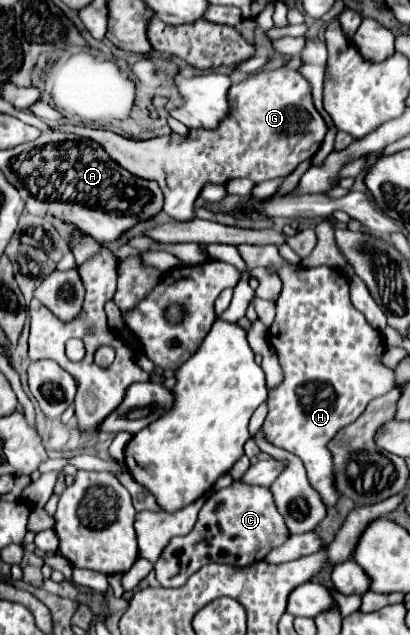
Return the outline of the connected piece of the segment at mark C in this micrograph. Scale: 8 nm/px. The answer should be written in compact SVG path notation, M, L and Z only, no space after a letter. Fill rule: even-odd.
M234 481L230 487L214 491L206 499L200 517L188 535L172 537L168 541L154 565L156 579L162 587L182 587L192 573L208 563L246 567L264 559L272 547L284 545L288 537L288 527L274 505L272 491L268 487Z

